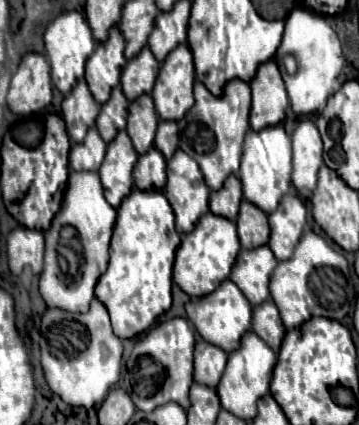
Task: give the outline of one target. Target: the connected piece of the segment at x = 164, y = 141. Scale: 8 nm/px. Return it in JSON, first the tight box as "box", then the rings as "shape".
{"box":[155,121,179,159],"shape":[[[159,121],[155,147],[165,155],[165,159],[173,157],[173,153],[177,151],[177,143],[179,143],[177,123],[173,123],[173,121]]]}

